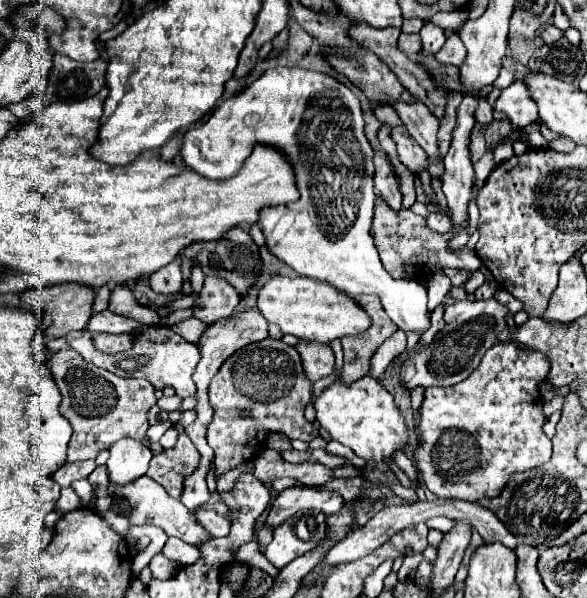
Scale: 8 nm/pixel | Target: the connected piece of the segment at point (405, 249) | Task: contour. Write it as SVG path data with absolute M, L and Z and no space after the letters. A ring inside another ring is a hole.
M377 199L375 219L373 219L373 225L371 225L371 235L375 239L375 247L379 251L381 263L383 263L385 271L391 277L425 281L433 269L478 270L482 265L482 261L477 259L475 250L470 250L467 247L462 247L456 251L449 249L451 237L458 232L459 229L445 233L445 235L433 233L431 229L427 229L427 223L425 223L423 217L419 217L413 211L407 211L407 209L401 209L401 213L391 213L391 209L387 209L387 205L383 205L383 201Z

